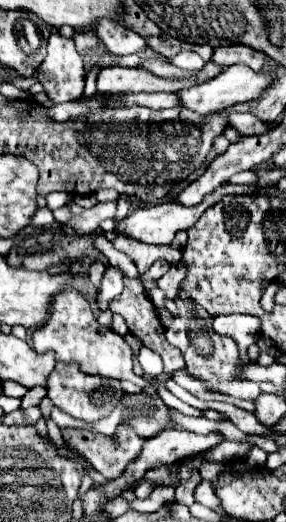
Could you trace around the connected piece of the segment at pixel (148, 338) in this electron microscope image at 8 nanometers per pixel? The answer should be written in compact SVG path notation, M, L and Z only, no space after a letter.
M126 278L126 288L122 290L122 296L116 296L112 302L110 302L110 310L120 314L126 324L128 324L128 330L138 336L146 348L150 348L152 352L160 354L162 362L164 362L164 372L176 372L176 370L182 370L184 368L184 358L182 358L182 352L178 352L178 348L170 346L168 340L164 338L164 330L162 330L162 324L160 324L160 318L158 318L158 310L154 308L154 304L150 302L144 286L140 280L130 280Z

